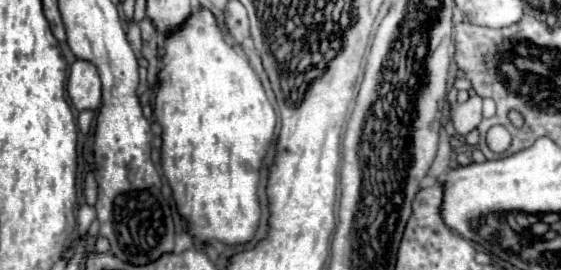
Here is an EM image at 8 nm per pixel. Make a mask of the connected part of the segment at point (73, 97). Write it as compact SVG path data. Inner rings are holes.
M76 59L69 68L68 97L78 111L98 109L102 101L102 83L94 63Z

